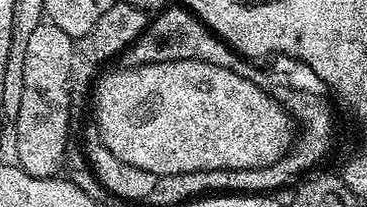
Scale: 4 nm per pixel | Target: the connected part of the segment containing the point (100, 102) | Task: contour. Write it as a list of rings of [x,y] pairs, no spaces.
[[[161,61],[121,68],[104,74],[94,89],[94,125],[98,128],[96,137],[104,147],[108,147],[108,151],[112,151],[112,155],[116,155],[116,159],[124,159],[124,163],[132,167],[140,167],[140,171],[148,171],[155,177],[163,177],[164,175],[184,175],[188,171],[268,167],[290,152],[296,140],[296,122],[290,110],[284,108],[271,93],[266,92],[263,86],[252,83],[248,79],[240,79],[236,71],[228,71],[224,67],[203,61]]]

